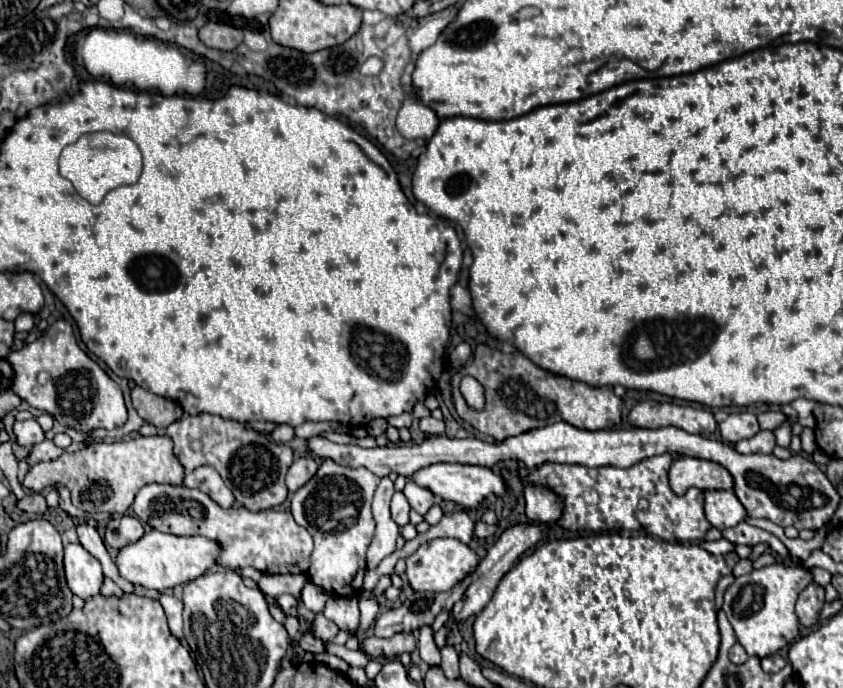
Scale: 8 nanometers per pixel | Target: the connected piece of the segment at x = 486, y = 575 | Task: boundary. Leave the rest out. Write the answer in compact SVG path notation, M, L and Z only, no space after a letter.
M524 523L524 525L512 525L512 527L508 527L508 529L500 535L500 539L494 543L494 547L488 549L486 557L480 561L480 565L478 565L476 571L472 573L472 583L470 583L470 587L466 589L466 593L462 595L462 599L460 599L460 601L454 605L454 609L452 609L454 619L456 619L456 621L464 621L464 619L468 619L470 615L478 615L478 613L486 607L486 603L490 601L490 597L494 595L496 585L500 583L502 575L504 575L506 571L510 571L510 567L516 563L516 559L518 559L526 549L530 549L532 545L536 545L544 535L546 535L546 527L536 525L536 523Z

